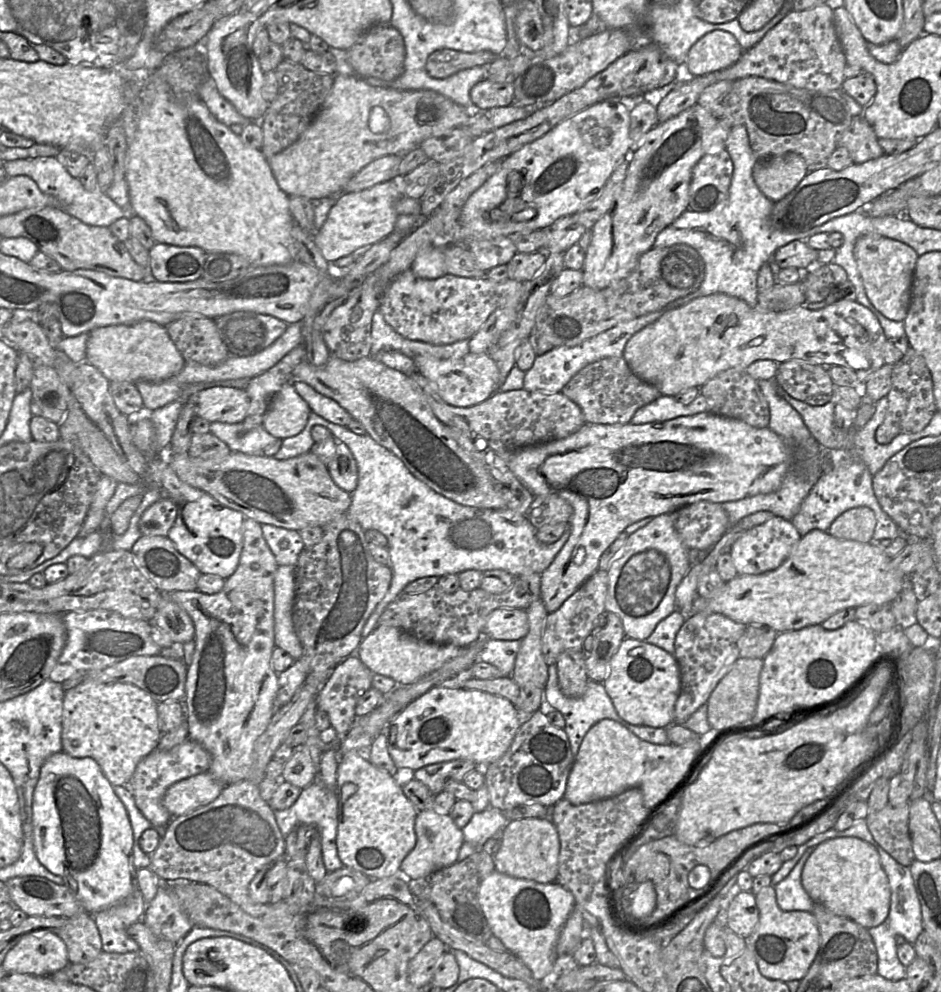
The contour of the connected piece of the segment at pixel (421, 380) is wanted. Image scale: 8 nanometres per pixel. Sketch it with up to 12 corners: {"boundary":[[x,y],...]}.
{"boundary":[[410,375],[437,418],[502,459],[560,440],[586,422],[547,391],[496,391],[470,407]]}

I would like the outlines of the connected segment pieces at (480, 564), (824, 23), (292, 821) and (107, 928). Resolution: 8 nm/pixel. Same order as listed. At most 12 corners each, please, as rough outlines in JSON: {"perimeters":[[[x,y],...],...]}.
{"perimeters":[[[367,434],[347,515],[388,541],[392,580],[362,631],[410,582],[466,570],[541,574],[525,515],[458,504]],[[826,3],[790,12],[716,82],[842,89]],[[315,779],[289,808],[274,811],[285,838],[316,828],[328,872],[343,867],[336,846],[335,790]],[[135,882],[128,899],[93,914],[103,952],[138,950],[128,935],[147,906]]]}

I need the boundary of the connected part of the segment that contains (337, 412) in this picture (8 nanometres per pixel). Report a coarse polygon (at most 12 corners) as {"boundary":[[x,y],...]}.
{"boundary":[[293,379],[312,412],[347,426],[353,417],[335,400]]}

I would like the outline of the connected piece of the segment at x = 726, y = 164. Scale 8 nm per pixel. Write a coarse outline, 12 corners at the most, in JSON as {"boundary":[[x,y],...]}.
{"boundary":[[725,149],[692,171],[688,209],[708,211],[729,194],[733,161]]}

